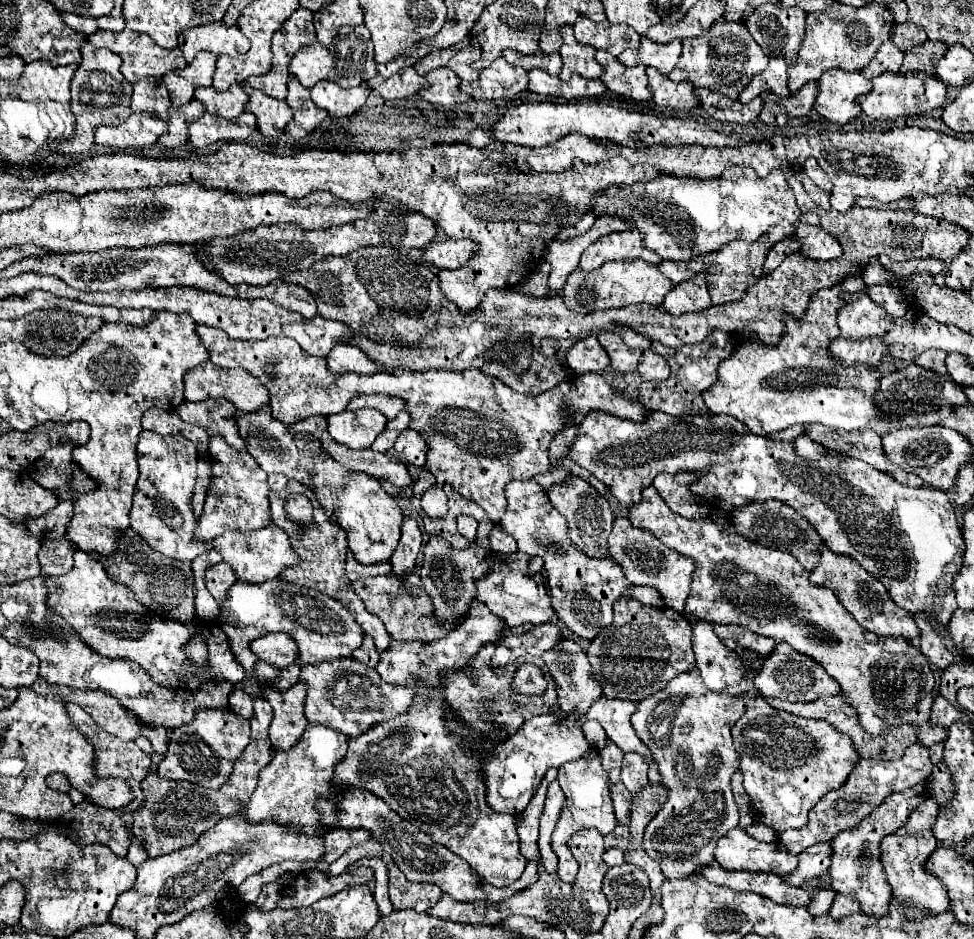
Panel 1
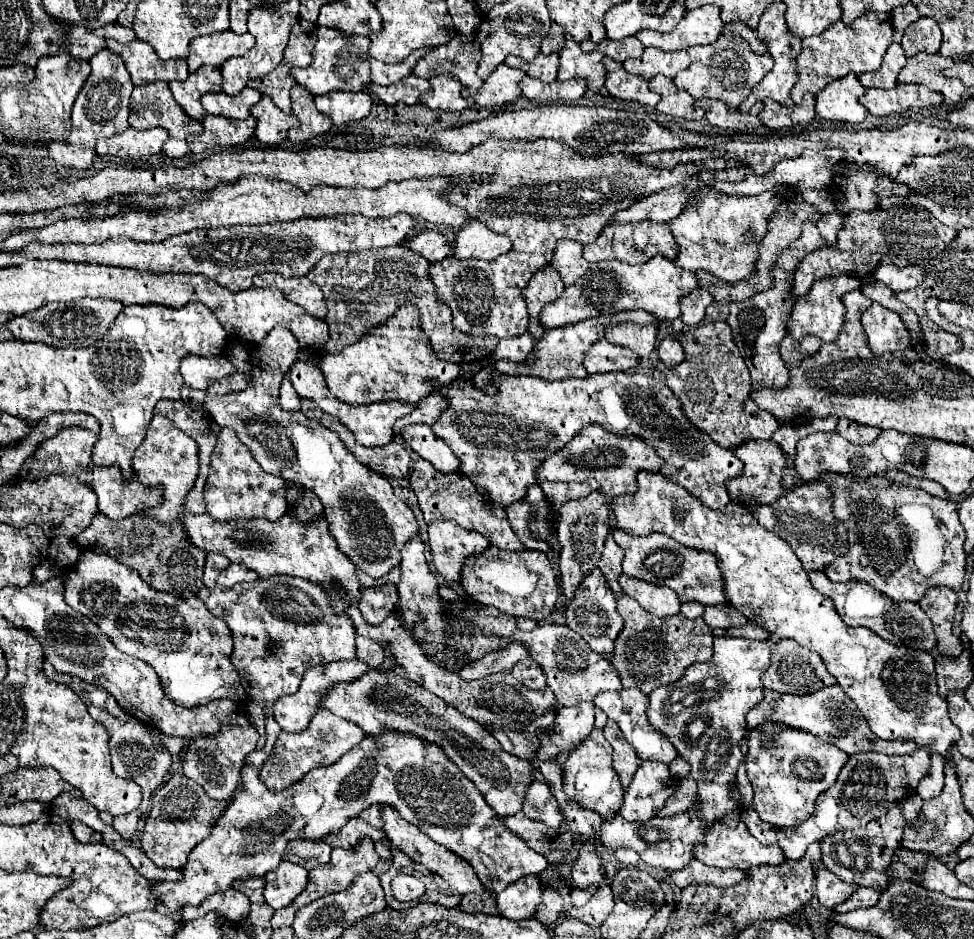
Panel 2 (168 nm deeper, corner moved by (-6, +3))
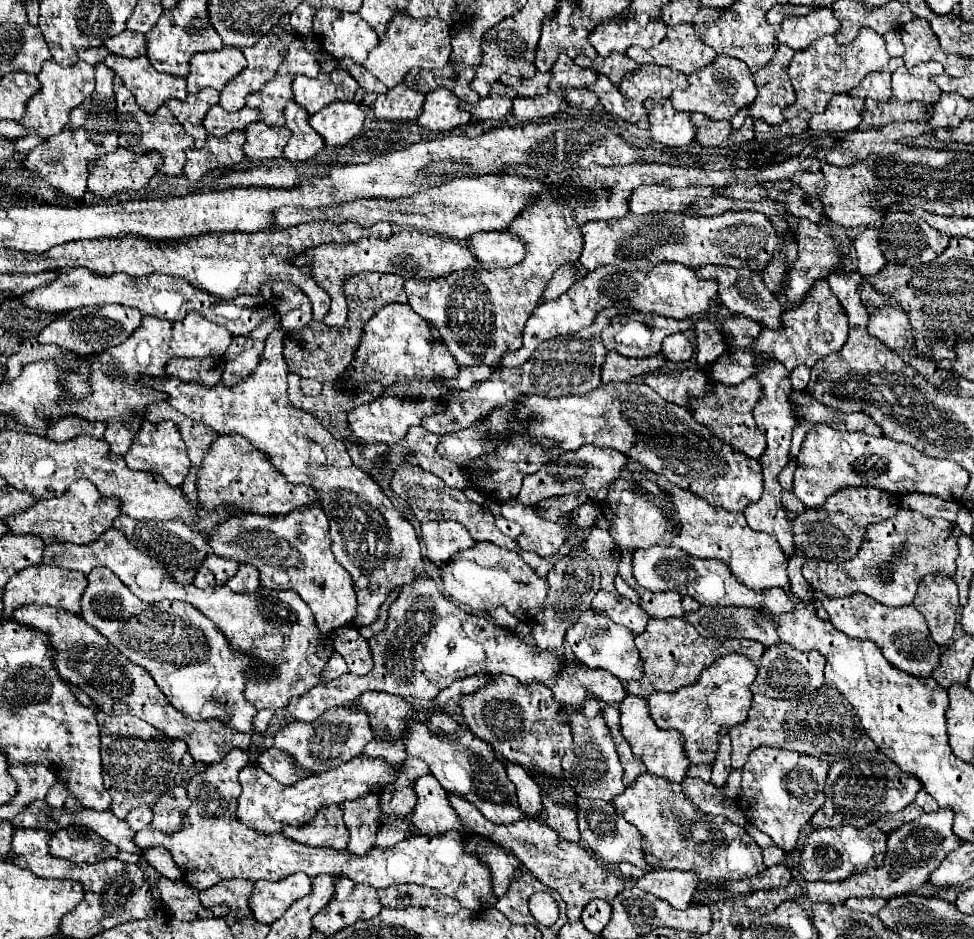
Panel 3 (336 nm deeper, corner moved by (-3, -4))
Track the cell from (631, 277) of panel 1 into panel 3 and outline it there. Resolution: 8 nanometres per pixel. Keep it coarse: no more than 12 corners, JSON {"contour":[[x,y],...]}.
{"contour":[[661,262],[649,272],[601,266],[539,304],[521,366],[541,342],[591,326],[611,306],[685,320],[717,298],[713,280]]}

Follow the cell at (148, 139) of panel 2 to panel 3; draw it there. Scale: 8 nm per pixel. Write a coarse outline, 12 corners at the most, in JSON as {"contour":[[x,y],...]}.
{"contour":[[117,148],[89,162],[87,190],[111,198],[141,190],[159,152]]}

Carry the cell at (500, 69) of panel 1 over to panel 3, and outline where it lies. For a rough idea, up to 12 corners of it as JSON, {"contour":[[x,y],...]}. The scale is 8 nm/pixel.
{"contour":[[503,82],[473,106],[477,120],[499,120],[511,110],[515,90]]}

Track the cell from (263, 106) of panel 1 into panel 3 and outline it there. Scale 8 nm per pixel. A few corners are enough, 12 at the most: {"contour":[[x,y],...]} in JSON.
{"contour":[[263,122],[247,126],[251,160],[279,158],[291,130]]}

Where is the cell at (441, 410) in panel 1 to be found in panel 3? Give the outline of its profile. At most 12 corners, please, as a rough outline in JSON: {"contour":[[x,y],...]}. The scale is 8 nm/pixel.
{"contour":[[643,382],[529,394],[471,462],[495,502],[583,444],[743,512],[759,460]]}

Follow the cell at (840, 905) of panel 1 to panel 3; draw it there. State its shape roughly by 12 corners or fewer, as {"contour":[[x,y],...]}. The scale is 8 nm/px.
{"contour":[[851,898],[849,910],[877,914],[885,906],[883,898]]}

